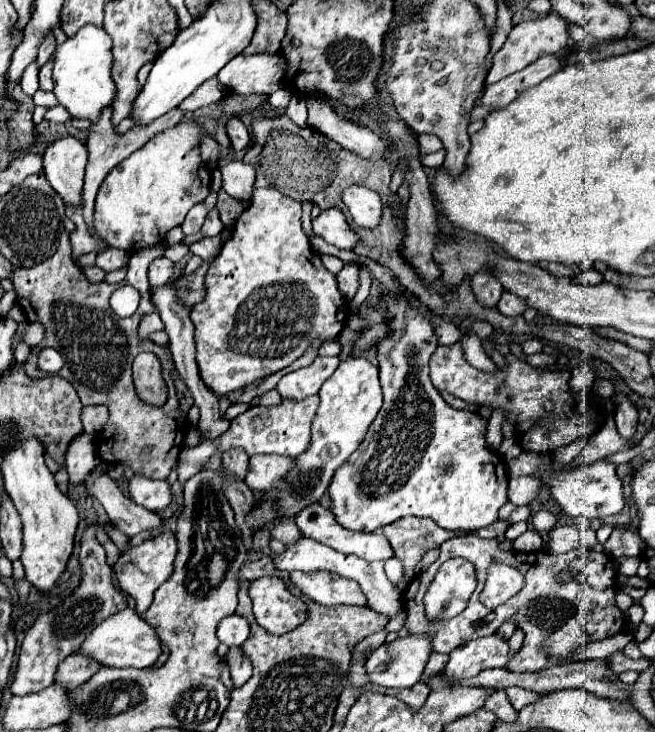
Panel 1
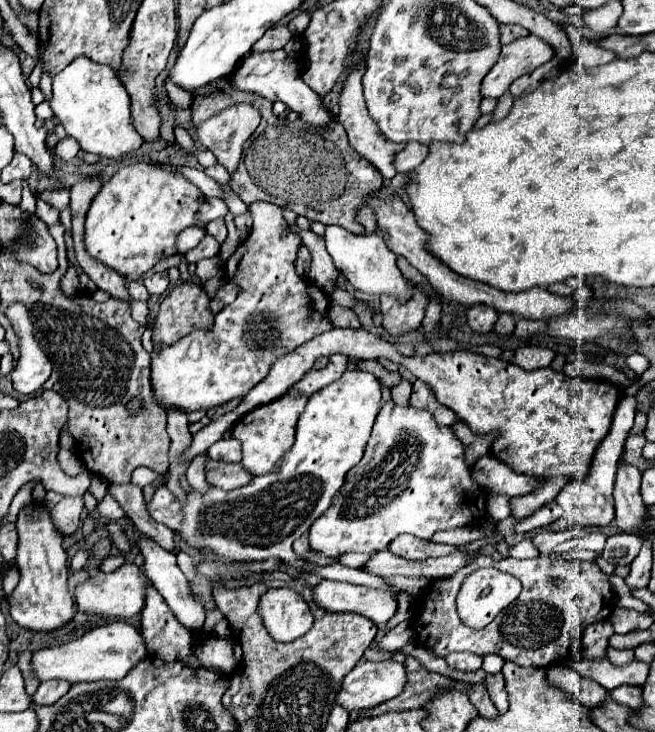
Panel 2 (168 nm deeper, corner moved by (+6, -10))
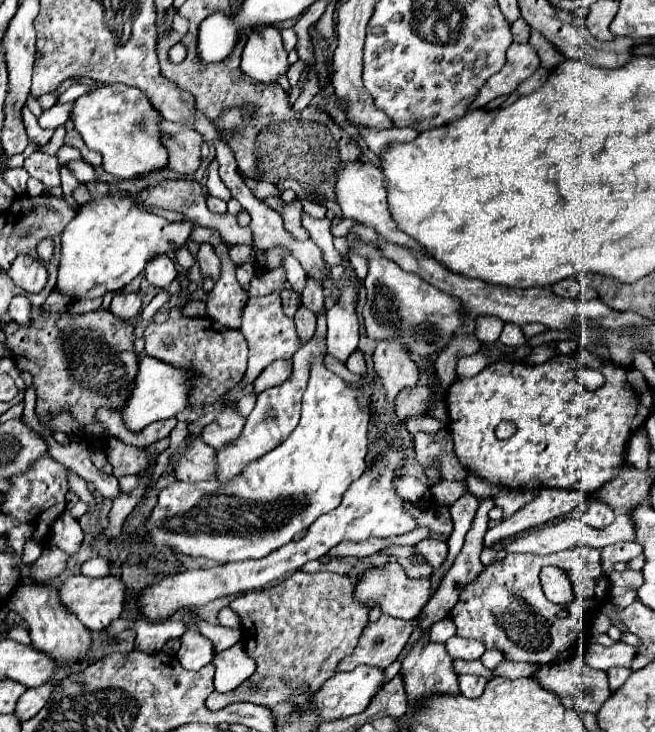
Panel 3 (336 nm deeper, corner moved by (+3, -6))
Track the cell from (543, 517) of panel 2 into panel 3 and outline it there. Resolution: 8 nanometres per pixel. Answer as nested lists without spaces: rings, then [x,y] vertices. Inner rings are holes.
[[[541,489],[535,493],[535,499],[529,501],[525,507],[521,507],[515,515],[503,519],[499,525],[489,529],[485,533],[485,545],[491,547],[493,543],[505,537],[527,531],[555,517],[563,517],[583,501],[585,497],[573,489]]]

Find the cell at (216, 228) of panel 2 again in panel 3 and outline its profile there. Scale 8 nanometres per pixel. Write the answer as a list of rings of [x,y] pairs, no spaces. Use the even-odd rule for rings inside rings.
[[[217,245],[215,251],[223,261],[223,271],[221,279],[215,283],[213,291],[207,295],[207,313],[211,319],[217,323],[229,327],[229,329],[239,329],[241,327],[241,315],[243,309],[249,301],[249,295],[241,289],[241,285],[235,279],[235,267],[227,257],[229,245]]]

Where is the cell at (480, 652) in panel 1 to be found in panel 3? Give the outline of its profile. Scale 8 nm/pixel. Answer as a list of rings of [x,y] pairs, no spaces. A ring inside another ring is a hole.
[[[451,637],[447,639],[447,653],[453,657],[453,659],[479,659],[485,651],[485,645],[477,639],[465,639],[465,637]]]

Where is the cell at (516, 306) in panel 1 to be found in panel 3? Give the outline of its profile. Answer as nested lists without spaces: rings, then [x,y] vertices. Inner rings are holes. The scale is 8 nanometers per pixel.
[[[507,323],[503,333],[501,333],[501,339],[499,339],[503,345],[507,347],[519,347],[519,345],[525,345],[525,337],[523,337],[523,331],[519,325],[515,323]]]

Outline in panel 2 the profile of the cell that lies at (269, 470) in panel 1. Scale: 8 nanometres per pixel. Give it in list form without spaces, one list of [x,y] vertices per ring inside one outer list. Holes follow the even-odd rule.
[[[212,461],[208,463],[206,467],[208,471],[208,479],[210,483],[214,483],[214,487],[220,487],[224,491],[232,491],[232,489],[238,489],[238,487],[244,487],[248,485],[254,475],[250,475],[240,463],[218,463],[218,461]]]

